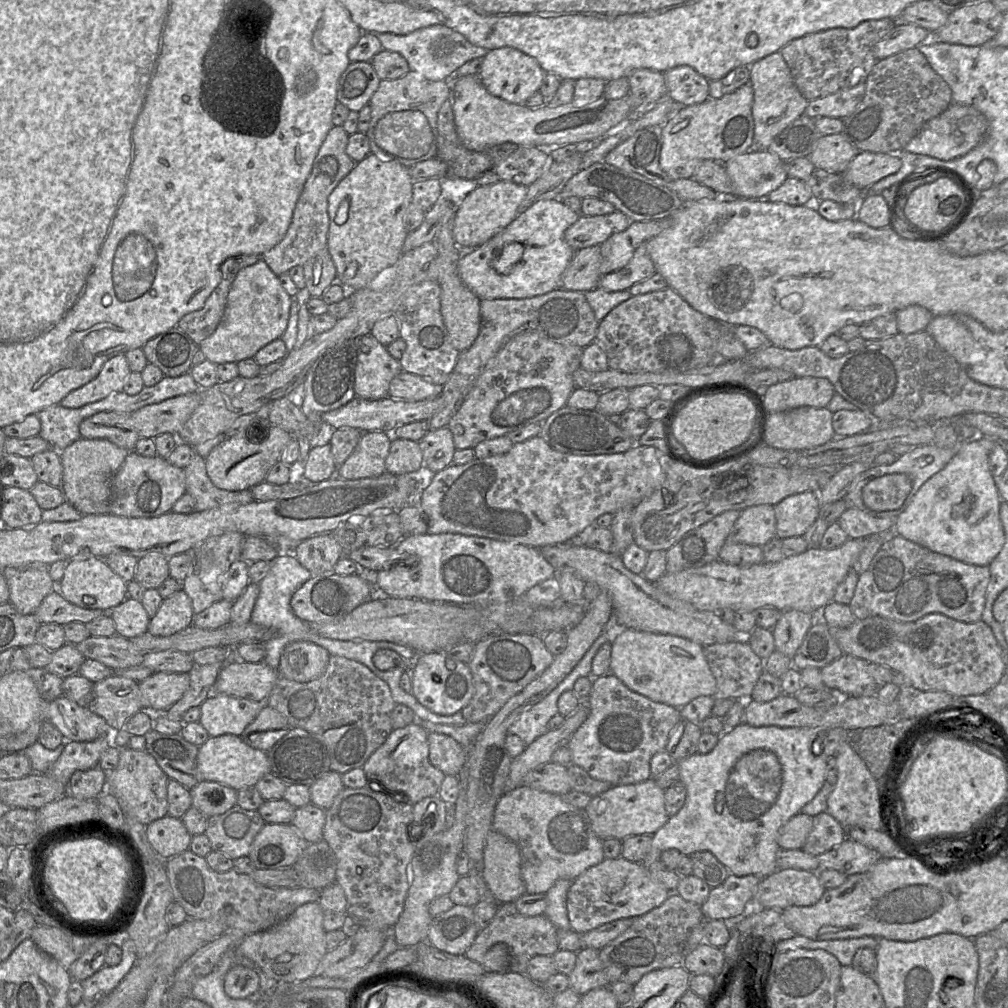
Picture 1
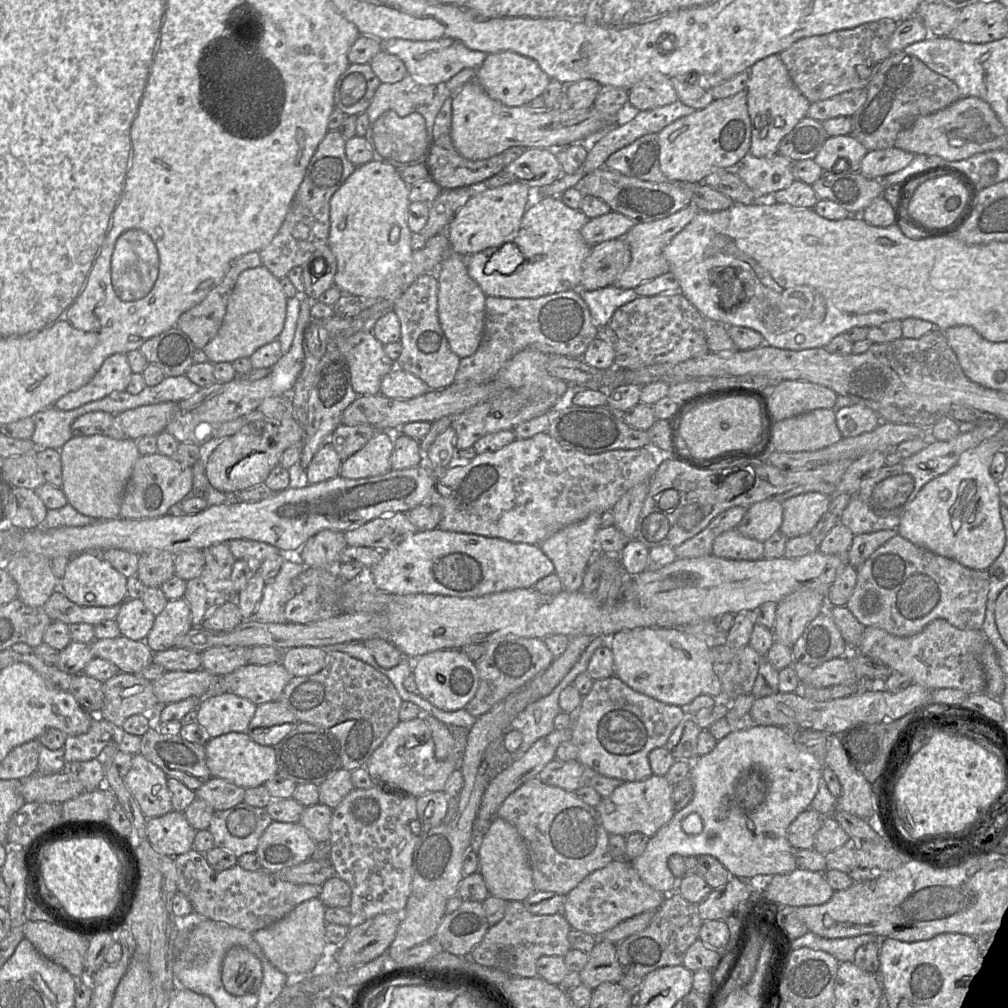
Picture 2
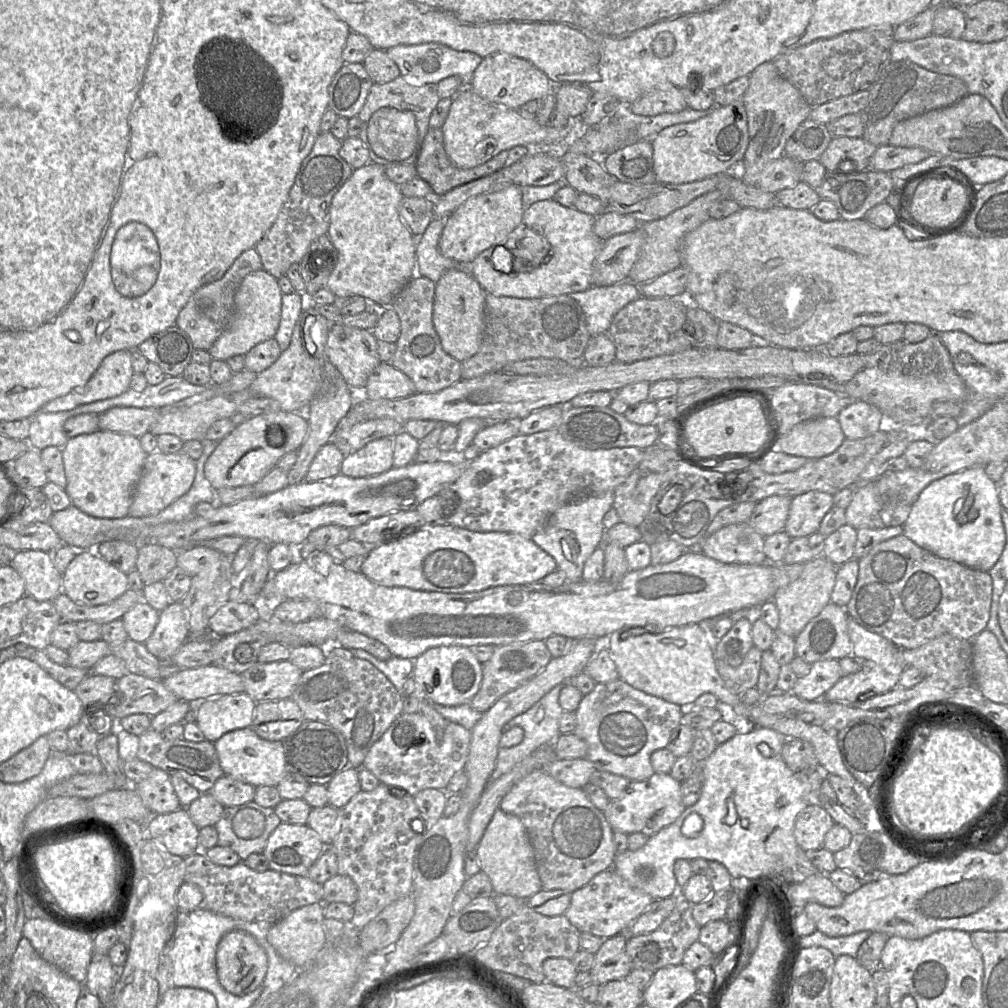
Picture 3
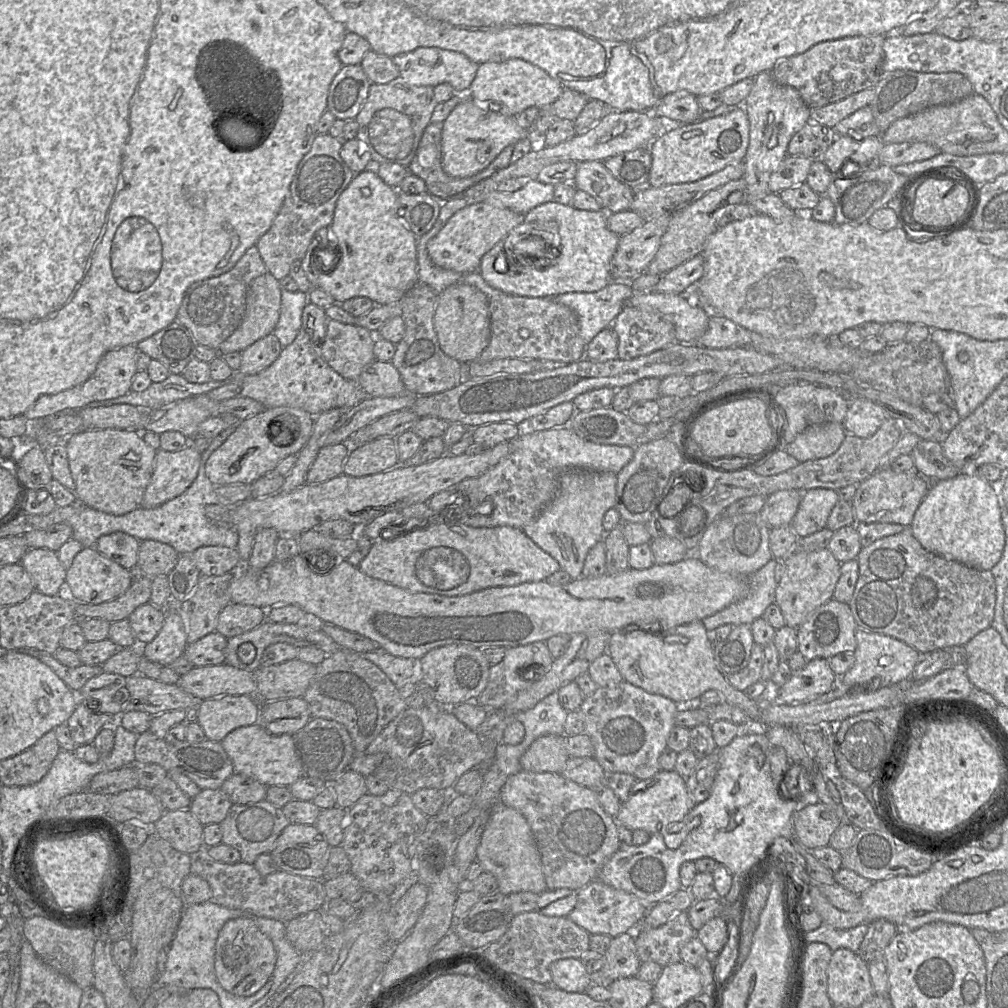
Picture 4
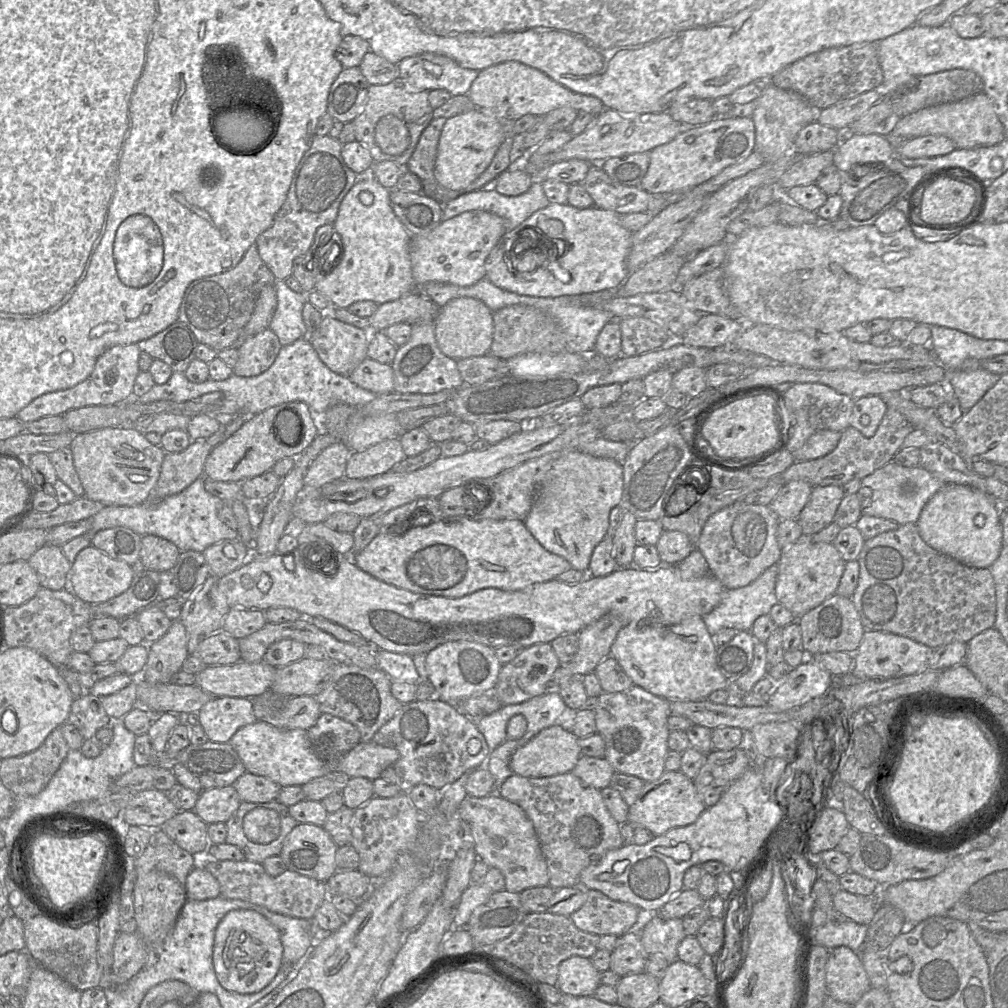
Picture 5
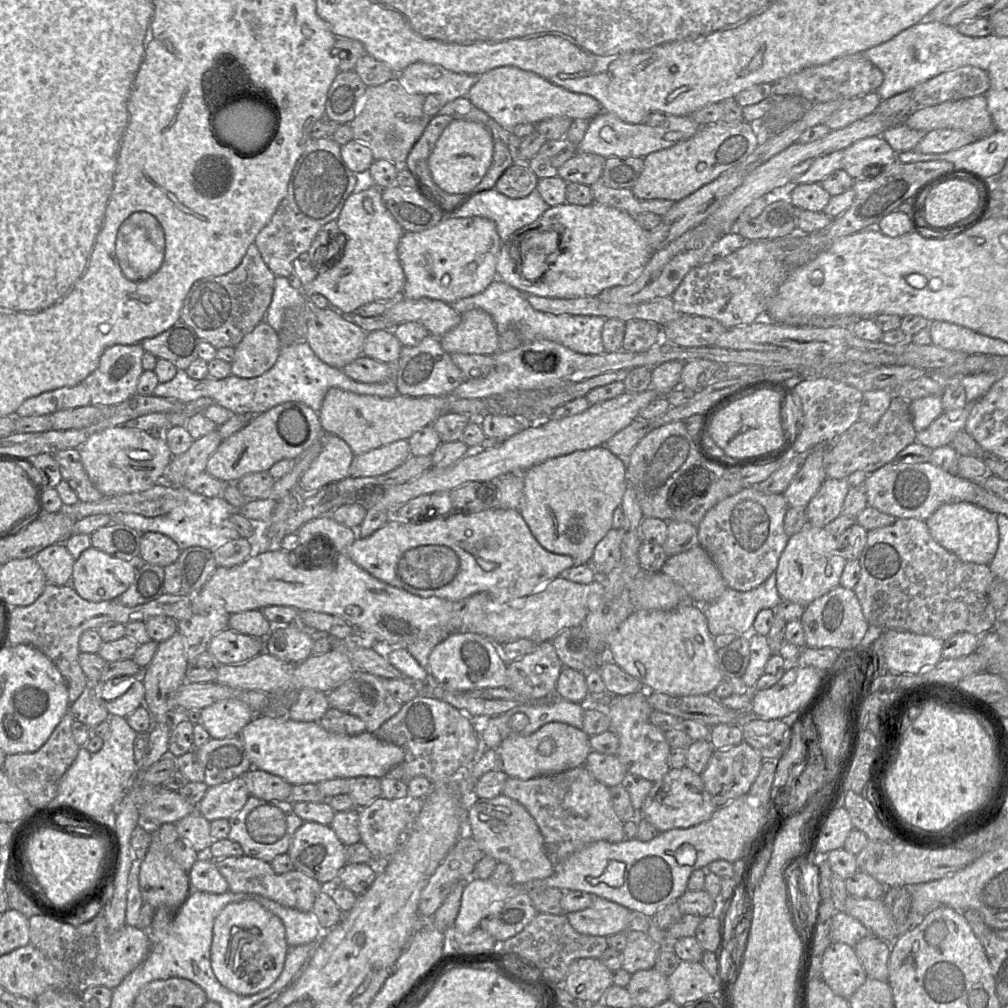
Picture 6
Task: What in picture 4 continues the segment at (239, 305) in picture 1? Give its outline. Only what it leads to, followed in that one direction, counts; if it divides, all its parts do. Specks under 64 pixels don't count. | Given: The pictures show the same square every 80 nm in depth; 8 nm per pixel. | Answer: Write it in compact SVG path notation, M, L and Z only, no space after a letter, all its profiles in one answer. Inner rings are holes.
M268 271L255 278L247 291L244 317L237 329L221 343L218 355L242 352L255 341L271 334L279 320L280 305L279 281Z

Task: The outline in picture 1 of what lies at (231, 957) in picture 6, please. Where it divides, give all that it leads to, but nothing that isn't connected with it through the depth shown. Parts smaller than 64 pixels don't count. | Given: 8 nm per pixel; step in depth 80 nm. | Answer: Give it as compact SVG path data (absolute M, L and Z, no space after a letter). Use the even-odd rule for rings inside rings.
M234 965L225 976L224 990L233 999L251 998L258 993L260 980L256 970L242 965Z

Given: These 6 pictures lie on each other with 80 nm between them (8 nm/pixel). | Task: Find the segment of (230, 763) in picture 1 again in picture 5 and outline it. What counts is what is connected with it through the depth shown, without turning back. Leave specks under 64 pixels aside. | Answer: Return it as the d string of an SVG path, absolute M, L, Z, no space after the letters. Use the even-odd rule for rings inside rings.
M257 720L253 724L241 727L229 743L237 752L247 772L264 776L281 787L302 786L331 772L330 766L314 752L307 737L307 730L282 729Z

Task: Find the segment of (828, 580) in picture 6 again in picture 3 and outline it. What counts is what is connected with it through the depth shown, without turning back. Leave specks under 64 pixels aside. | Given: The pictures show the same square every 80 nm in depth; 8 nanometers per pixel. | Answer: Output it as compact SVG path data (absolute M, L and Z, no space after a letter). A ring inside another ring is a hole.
M817 557L804 563L798 579L779 589L773 601L779 613L778 630L790 637L796 636L828 605L836 582L836 566L825 557Z

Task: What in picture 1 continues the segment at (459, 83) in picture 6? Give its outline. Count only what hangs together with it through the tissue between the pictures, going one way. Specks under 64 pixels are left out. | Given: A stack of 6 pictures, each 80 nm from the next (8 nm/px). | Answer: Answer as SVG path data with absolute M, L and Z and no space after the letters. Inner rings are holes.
M440 24L420 28L406 35L373 34L378 37L383 49L401 54L411 72L432 81L453 78L460 66L474 58L483 58L488 52L485 48L471 44L462 34Z

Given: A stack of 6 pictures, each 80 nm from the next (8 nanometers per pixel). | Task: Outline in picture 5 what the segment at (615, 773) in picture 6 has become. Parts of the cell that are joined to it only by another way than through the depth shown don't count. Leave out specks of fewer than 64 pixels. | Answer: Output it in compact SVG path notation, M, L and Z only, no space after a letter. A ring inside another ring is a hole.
M581 755L571 772L587 785L601 790L610 786L615 770L605 757Z

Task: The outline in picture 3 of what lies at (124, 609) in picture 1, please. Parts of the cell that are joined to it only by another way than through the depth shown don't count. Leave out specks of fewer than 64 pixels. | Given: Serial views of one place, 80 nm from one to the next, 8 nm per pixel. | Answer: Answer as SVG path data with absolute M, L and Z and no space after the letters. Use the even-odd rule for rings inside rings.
M144 600L134 605L121 618L128 638L144 644L158 623L159 613Z

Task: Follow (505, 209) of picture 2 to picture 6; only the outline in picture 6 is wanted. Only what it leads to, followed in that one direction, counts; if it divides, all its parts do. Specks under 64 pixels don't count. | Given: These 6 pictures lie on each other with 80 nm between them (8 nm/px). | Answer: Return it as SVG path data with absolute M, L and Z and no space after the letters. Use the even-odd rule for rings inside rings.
M479 217L443 218L434 227L421 232L405 232L398 245L405 285L401 294L406 299L430 298L451 304L483 292L497 279L496 262L502 241L493 221Z

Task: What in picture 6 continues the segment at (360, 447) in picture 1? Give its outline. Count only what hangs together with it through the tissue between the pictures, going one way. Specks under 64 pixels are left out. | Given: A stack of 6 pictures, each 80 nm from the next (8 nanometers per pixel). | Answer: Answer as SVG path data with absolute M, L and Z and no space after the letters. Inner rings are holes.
M399 440L364 454L354 455L348 477L363 478L386 474L410 457L407 440Z

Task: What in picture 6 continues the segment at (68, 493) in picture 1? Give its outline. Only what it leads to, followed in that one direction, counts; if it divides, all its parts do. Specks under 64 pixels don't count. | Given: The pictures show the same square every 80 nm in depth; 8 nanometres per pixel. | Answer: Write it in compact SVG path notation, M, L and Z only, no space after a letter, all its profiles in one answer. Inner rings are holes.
M125 426L112 427L95 433L77 449L91 483L104 497L141 492L151 488L164 480L167 467L173 458L164 439L155 439L147 432Z

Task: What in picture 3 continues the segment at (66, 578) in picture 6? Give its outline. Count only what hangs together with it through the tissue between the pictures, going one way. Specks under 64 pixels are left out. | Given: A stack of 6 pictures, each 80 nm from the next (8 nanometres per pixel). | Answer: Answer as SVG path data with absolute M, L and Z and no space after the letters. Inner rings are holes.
M38 550L13 552L8 562L23 578L25 595L33 599L53 601L62 591L62 574L56 569L52 553Z

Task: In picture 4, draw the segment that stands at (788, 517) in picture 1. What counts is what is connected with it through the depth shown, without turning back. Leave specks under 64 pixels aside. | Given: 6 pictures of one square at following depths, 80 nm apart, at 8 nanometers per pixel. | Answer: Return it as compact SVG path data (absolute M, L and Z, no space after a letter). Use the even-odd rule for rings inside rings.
M812 488L803 492L790 524L798 538L805 538L825 528L828 517L838 501L837 491L832 489Z

